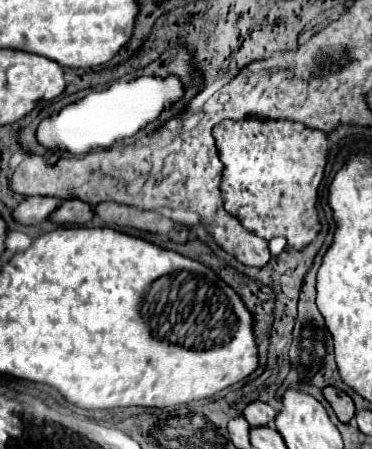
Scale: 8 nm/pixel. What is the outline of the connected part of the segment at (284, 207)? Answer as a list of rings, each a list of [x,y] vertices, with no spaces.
[[[247,117],[243,121],[221,121],[213,129],[213,137],[225,167],[221,181],[225,211],[261,239],[285,237],[289,249],[309,245],[321,229],[315,203],[327,163],[325,133],[289,119],[261,121]]]

